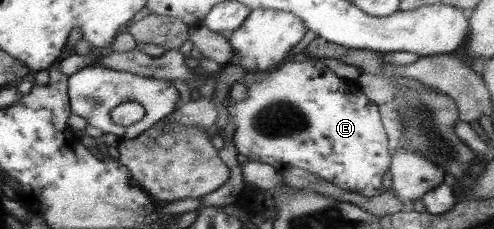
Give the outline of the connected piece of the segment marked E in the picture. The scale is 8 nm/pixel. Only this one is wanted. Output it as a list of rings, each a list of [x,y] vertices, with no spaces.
[[[292,60],[261,81],[254,81],[246,87],[247,99],[236,102],[227,95],[223,103],[229,119],[235,122],[232,141],[240,155],[255,162],[286,163],[300,167],[326,179],[328,183],[366,197],[387,191],[382,184],[382,177],[391,164],[388,137],[380,119],[379,105],[365,97],[357,80],[337,76],[322,61]]]

